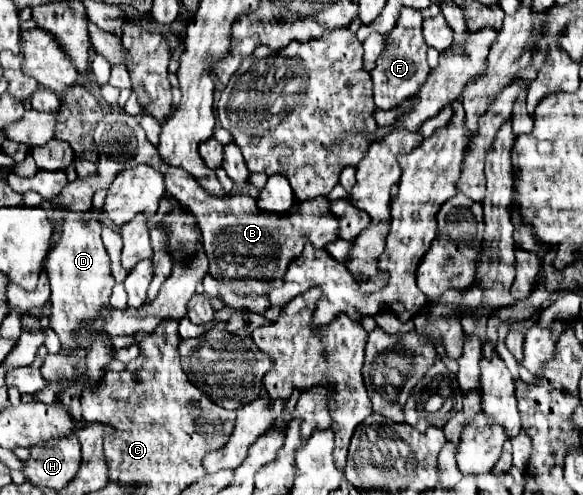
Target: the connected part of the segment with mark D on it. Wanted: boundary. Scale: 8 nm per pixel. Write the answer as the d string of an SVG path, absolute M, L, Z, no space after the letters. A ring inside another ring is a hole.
M68 209L66 211L66 219L62 221L62 231L60 231L60 237L56 241L56 245L48 251L48 257L44 261L44 267L46 267L46 275L50 279L50 289L52 289L52 307L50 307L50 327L58 333L60 341L62 341L62 347L76 347L72 335L74 331L80 327L82 321L94 321L94 327L96 329L102 329L102 319L100 319L100 309L102 307L108 307L108 299L110 299L110 293L112 293L112 287L114 287L114 277L110 273L110 257L104 249L104 243L102 243L102 225L94 219L94 211L72 211ZM90 215L90 219L86 221L84 217Z

